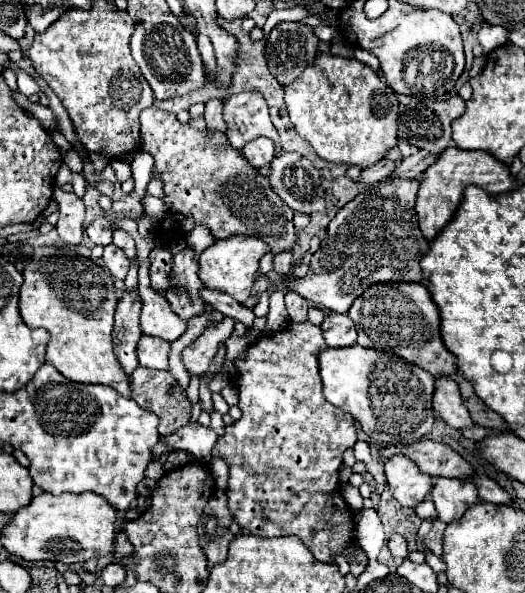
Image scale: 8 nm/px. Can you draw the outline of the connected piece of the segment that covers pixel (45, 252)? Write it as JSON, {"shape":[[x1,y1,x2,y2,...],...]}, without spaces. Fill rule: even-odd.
{"shape":[[37,248,33,254,33,260,23,270,23,286,19,292,19,310,23,316,23,322,27,326,43,326,51,332,51,342,47,346,45,360,53,364,67,380,83,382,83,384,105,384,113,386,119,394,131,396,129,390,129,376,123,372,115,352,113,352,113,330,115,330,115,288,113,288,113,276,109,270,97,266,89,258,83,258,71,250,63,248]]}

